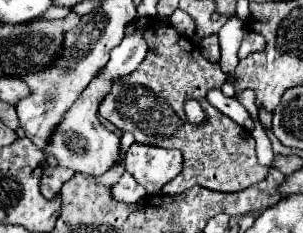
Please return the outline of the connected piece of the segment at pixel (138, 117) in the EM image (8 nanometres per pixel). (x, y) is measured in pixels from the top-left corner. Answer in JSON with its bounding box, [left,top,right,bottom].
[100,18,268,194]

